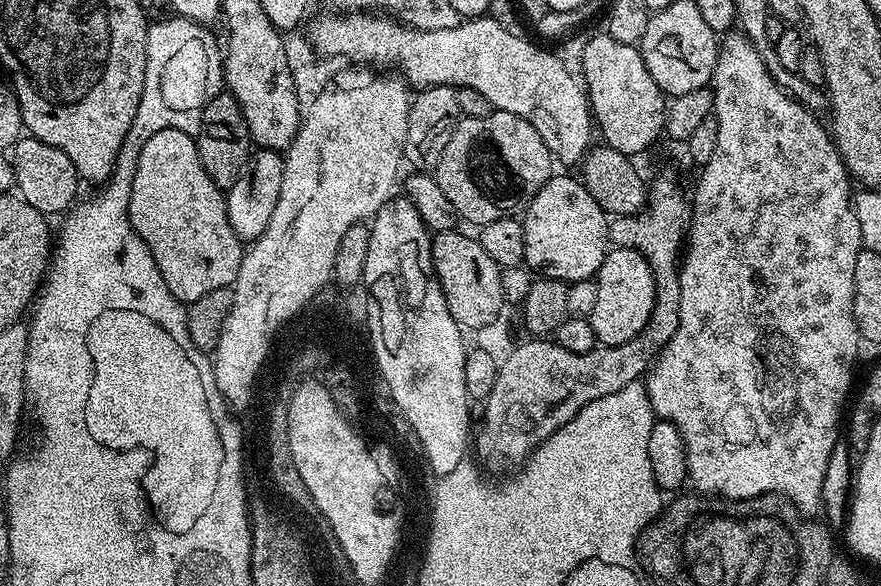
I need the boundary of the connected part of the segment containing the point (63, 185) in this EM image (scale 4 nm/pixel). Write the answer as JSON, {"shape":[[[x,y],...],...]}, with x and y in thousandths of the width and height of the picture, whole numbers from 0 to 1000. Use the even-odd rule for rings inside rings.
{"shape":[[[27,229],[12,247],[11,271],[18,305],[17,326],[23,340],[39,352],[39,358],[51,365],[60,365],[59,362],[73,365],[83,353],[87,340],[86,319],[92,319],[93,309],[86,294],[84,276],[79,276],[79,270],[75,270],[75,263],[66,256],[66,249],[57,249],[41,232]]]}

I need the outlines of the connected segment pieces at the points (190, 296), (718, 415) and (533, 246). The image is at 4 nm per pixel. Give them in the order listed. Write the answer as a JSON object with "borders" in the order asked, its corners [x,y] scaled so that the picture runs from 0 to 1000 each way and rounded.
{"borders":[[[[190,218],[179,222],[179,229],[174,232],[163,232],[161,242],[163,247],[154,266],[154,288],[148,299],[145,370],[157,406],[161,406],[170,433],[175,433],[184,481],[188,481],[193,502],[198,502],[198,509],[202,509],[210,522],[238,502],[238,495],[262,491],[270,474],[279,416],[266,386],[261,386],[255,329],[242,311],[238,297],[234,297],[225,270],[221,237],[201,218]]],[[[842,58],[835,61],[826,61],[816,70],[815,94],[813,97],[813,111],[808,121],[808,142],[806,145],[806,159],[808,157],[808,184],[813,206],[815,208],[815,249],[810,249],[810,263],[806,268],[806,276],[801,276],[793,288],[795,302],[790,307],[790,323],[783,331],[783,374],[779,382],[779,422],[774,430],[774,449],[771,452],[772,478],[773,478],[773,541],[770,548],[770,560],[765,565],[765,573],[745,609],[739,623],[738,633],[733,642],[733,660],[736,664],[736,677],[738,679],[738,693],[741,705],[748,715],[758,717],[765,727],[770,727],[770,734],[776,749],[779,761],[779,788],[781,790],[781,819],[787,826],[791,841],[798,843],[805,850],[821,850],[823,845],[848,846],[856,840],[871,838],[871,833],[889,838],[899,846],[899,852],[905,858],[904,869],[911,874],[914,881],[922,884],[927,879],[926,872],[931,867],[931,858],[935,853],[935,817],[940,812],[940,790],[944,785],[944,770],[949,765],[949,749],[955,749],[956,744],[956,710],[953,717],[953,701],[959,701],[960,684],[964,681],[963,660],[967,655],[967,626],[972,621],[972,606],[976,601],[976,587],[978,589],[978,575],[974,561],[972,561],[972,544],[969,543],[969,447],[972,437],[978,427],[981,408],[978,406],[978,392],[974,386],[974,372],[972,370],[972,357],[969,353],[969,321],[965,312],[963,287],[958,280],[958,273],[953,268],[953,259],[949,253],[949,246],[944,241],[941,220],[931,213],[932,200],[925,191],[921,191],[914,177],[907,177],[904,169],[892,154],[888,154],[888,147],[883,147],[883,140],[879,140],[879,133],[874,126],[874,119],[869,119],[869,106],[865,106],[865,99],[860,99],[860,85],[856,85],[856,78]]],[[[628,297],[593,363],[597,406],[595,451],[614,473],[641,481],[671,480],[692,427],[691,370],[663,314],[653,304]]]]}

